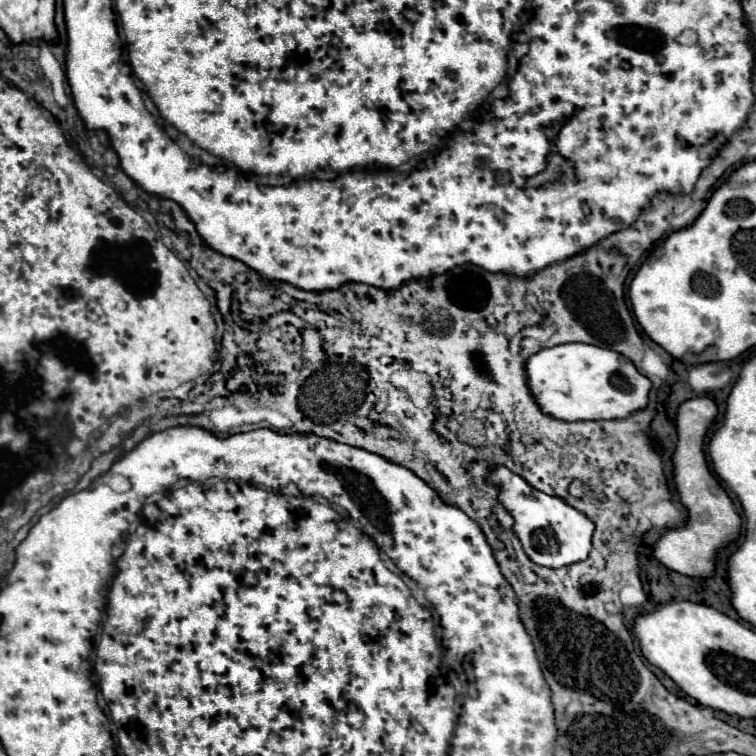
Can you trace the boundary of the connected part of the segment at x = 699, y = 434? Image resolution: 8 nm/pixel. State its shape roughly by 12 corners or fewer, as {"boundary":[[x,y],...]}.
{"boundary":[[706,396],[678,406],[672,454],[682,528],[652,546],[666,568],[712,576],[740,516],[702,452],[716,414]]}

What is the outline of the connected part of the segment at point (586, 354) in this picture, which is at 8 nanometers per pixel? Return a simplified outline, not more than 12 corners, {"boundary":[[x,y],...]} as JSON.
{"boundary":[[558,344],[528,356],[556,420],[626,418],[650,380],[622,354]]}

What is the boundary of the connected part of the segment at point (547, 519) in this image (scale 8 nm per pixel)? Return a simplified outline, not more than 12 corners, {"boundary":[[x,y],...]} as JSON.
{"boundary":[[508,468],[490,482],[532,562],[586,560],[594,524]]}

